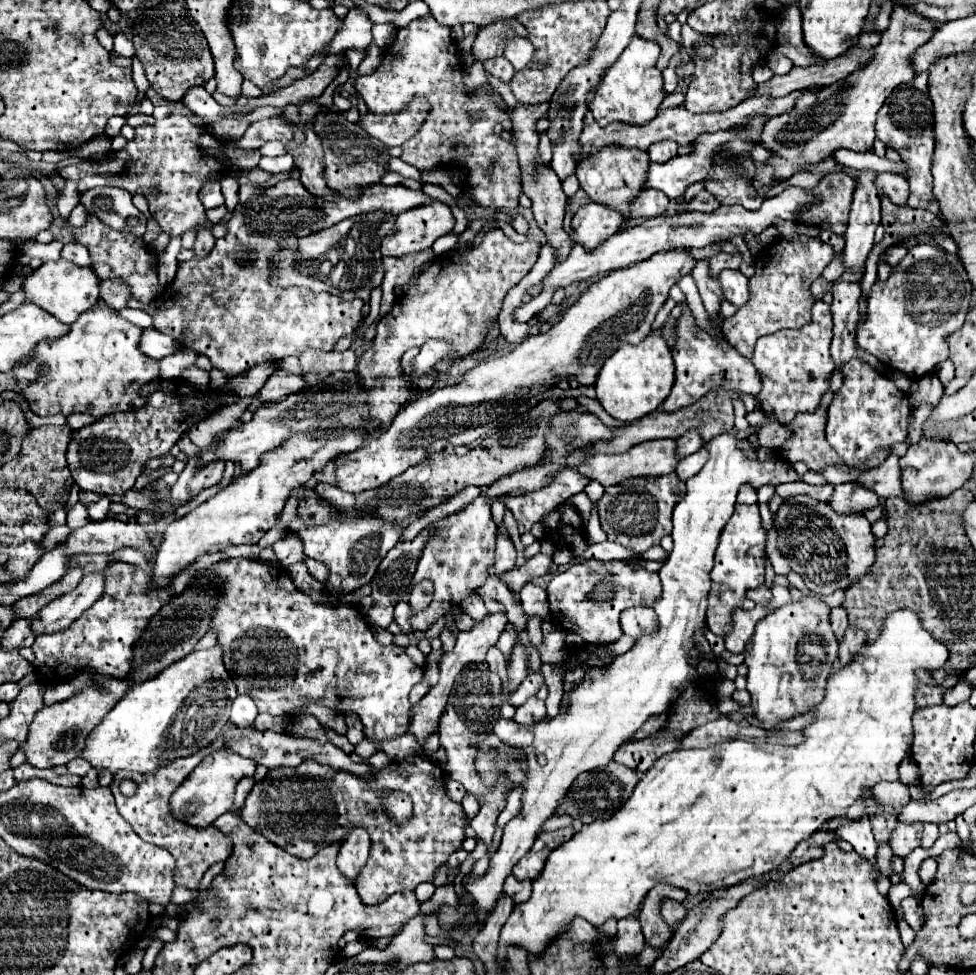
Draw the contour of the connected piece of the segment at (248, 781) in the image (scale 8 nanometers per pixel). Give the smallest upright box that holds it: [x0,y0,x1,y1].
[234,776,254,808]

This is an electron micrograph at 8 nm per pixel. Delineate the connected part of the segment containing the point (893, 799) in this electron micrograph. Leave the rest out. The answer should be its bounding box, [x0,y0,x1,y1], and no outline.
[872,782,910,810]

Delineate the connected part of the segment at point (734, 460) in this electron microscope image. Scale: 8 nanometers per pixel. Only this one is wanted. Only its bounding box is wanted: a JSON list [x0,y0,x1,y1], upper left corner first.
[462,434,828,926]

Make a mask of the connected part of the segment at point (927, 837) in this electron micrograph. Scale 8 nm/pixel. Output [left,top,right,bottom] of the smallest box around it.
[922,824,940,848]

